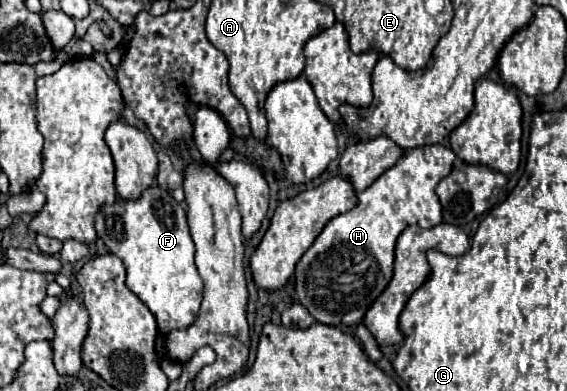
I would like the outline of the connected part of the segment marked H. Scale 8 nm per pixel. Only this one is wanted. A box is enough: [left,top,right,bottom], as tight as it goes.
[295,145,455,327]

